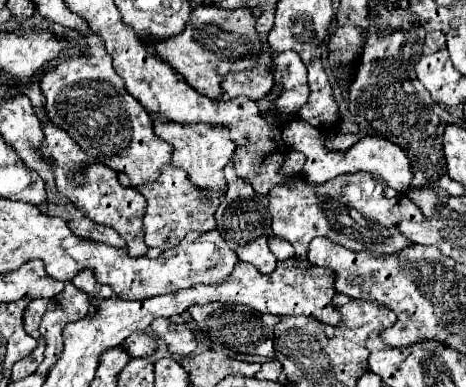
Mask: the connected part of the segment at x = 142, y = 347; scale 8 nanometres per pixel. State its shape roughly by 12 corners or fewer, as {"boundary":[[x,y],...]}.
{"boundary":[[142,331],[124,341],[132,357],[152,355],[158,347]]}

